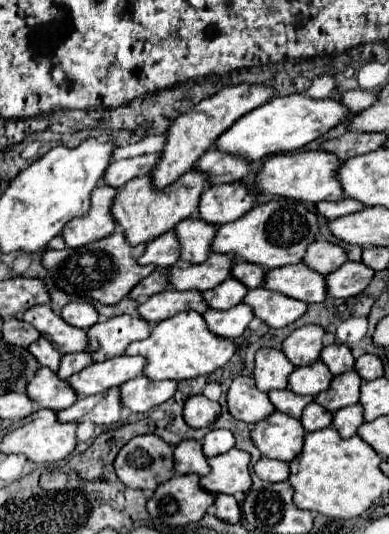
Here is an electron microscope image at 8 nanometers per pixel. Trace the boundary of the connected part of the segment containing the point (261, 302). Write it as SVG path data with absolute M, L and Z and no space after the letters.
M265 287L251 289L245 295L245 303L251 305L257 317L261 317L269 327L275 329L293 323L307 311L307 303L301 303L299 299L289 299L287 295L281 295L279 291L269 291Z

